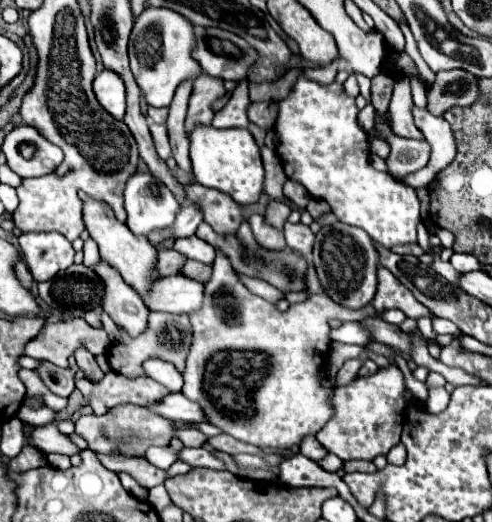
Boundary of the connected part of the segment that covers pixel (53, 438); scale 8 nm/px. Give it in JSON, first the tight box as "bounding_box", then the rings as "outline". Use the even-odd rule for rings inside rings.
{"bounding_box":[30,423,82,455],"outline":[[[50,423],[50,425],[44,425],[44,427],[36,427],[30,437],[32,437],[32,445],[38,447],[40,451],[46,451],[46,453],[78,455],[82,451],[68,435],[58,431],[56,423]]]}

